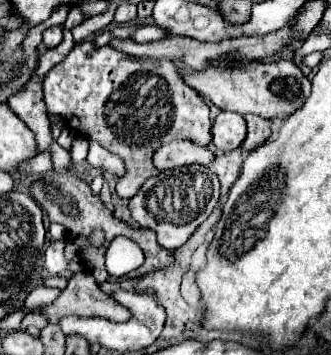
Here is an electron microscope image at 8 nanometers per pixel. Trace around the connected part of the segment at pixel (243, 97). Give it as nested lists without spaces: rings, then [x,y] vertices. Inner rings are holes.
[[[289,60],[277,62],[257,62],[239,70],[221,70],[221,68],[207,68],[203,72],[195,72],[183,62],[175,62],[183,74],[183,80],[197,90],[201,96],[211,100],[217,108],[237,112],[241,116],[257,114],[265,120],[283,120],[289,118],[295,110],[303,106],[307,96],[311,94],[311,82],[303,76],[301,68]]]

